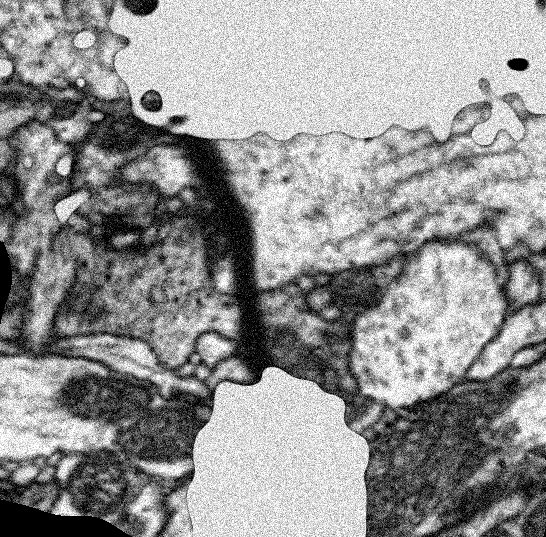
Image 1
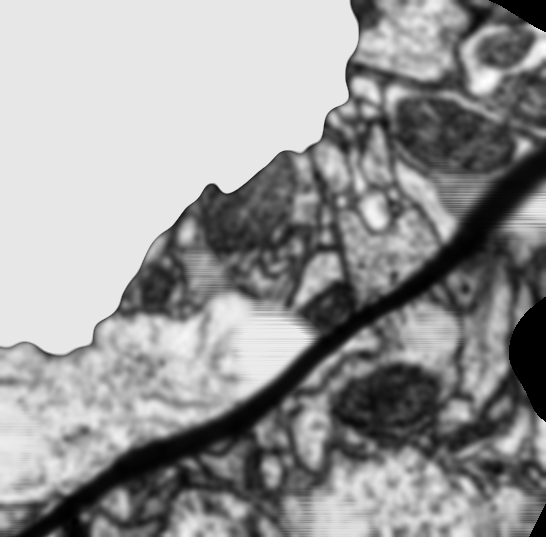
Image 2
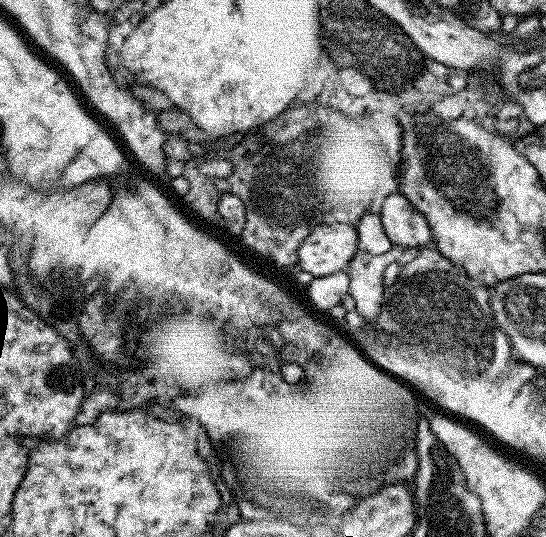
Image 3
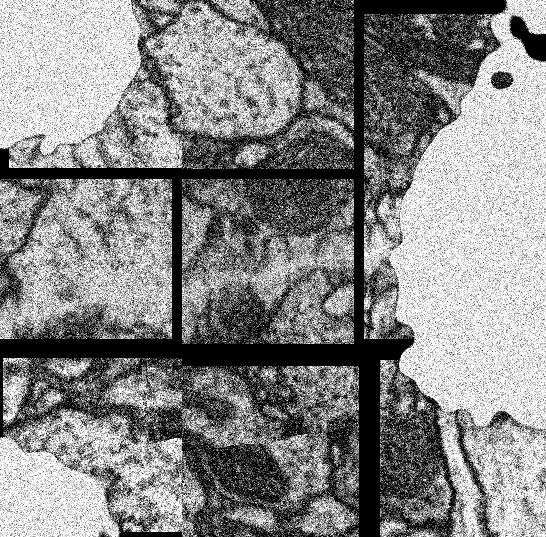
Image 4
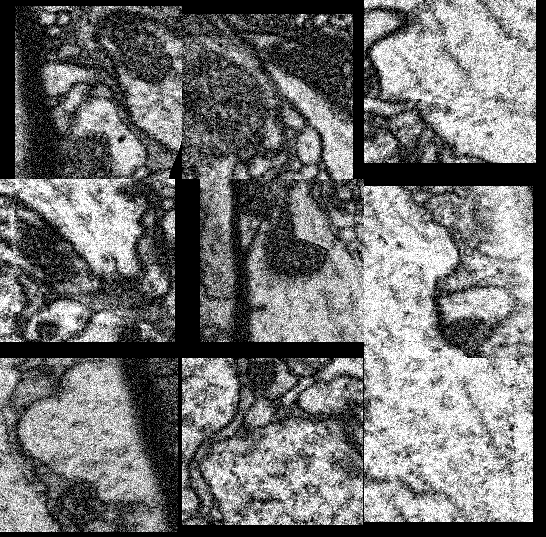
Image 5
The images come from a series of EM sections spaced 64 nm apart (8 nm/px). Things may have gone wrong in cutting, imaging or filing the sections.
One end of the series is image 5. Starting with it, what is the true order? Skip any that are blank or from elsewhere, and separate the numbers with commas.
5, 1, 2, 4, 3

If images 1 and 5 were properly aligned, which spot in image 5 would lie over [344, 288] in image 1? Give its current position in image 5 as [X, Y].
[67, 515]

